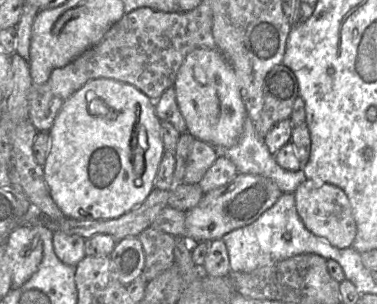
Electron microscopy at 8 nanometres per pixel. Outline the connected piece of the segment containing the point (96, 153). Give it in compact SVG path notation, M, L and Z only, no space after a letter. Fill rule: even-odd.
M98 78L72 94L60 108L49 131L49 151L43 165L51 197L64 216L76 220L111 220L145 201L155 188L154 181L165 153L160 124L155 102L131 84ZM95 99L102 100L113 110L112 118L90 112L90 104Z

